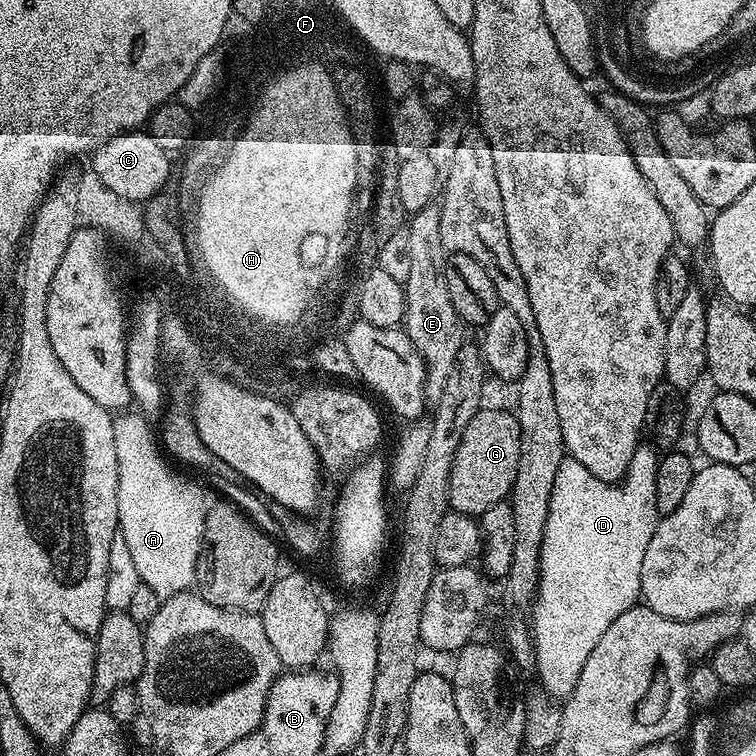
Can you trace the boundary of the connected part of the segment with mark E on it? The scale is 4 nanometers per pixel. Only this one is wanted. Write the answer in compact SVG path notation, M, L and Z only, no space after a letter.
M439 203L411 213L406 224L406 239L410 250L410 278L404 285L404 319L402 330L414 342L424 360L424 395L434 402L446 390L446 378L458 358L460 345L465 343L465 325L460 319L454 302L450 302L450 286L446 282L449 253L442 246L442 229L439 225Z

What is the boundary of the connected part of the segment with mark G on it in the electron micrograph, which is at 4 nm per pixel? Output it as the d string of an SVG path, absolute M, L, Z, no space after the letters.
M481 407L480 411L474 414L474 418L470 418L470 426L466 426L466 434L462 434L458 454L454 454L454 466L450 470L448 483L448 502L451 511L479 518L486 510L490 510L490 506L507 501L514 478L518 474L519 453L520 427L515 415L511 411L503 412L500 408Z

